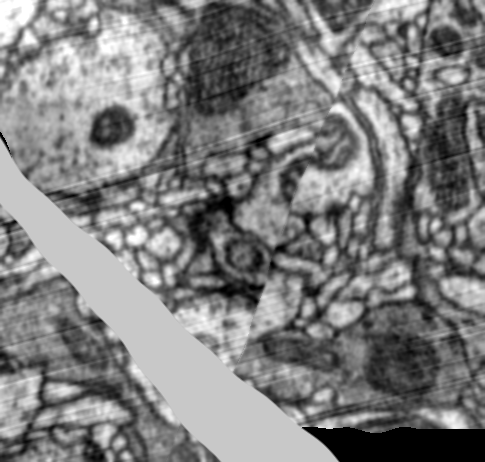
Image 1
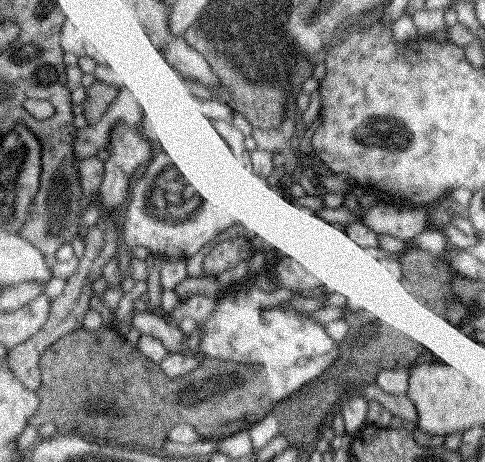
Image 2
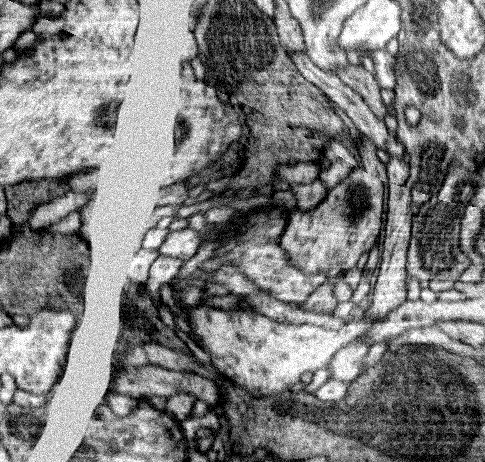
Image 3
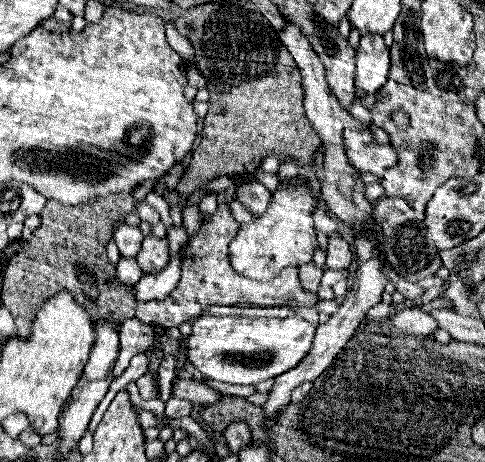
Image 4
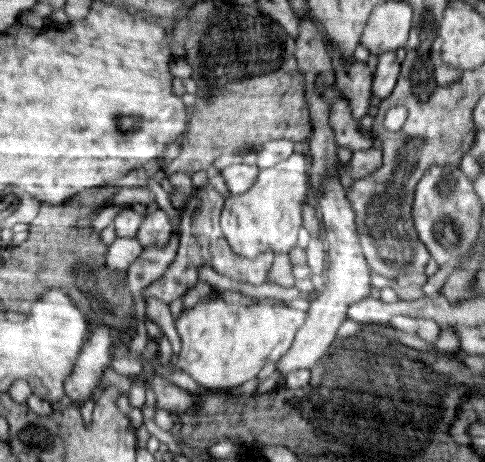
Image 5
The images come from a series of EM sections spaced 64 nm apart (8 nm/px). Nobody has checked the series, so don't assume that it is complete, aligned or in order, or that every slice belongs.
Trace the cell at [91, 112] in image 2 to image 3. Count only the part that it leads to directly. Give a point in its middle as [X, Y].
[363, 82]

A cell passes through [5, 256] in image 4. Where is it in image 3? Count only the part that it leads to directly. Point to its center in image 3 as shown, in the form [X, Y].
[46, 272]

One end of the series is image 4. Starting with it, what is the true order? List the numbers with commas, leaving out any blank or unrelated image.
4, 5, 3, 1, 2

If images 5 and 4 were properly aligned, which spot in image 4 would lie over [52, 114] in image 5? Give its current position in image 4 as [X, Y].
[58, 112]

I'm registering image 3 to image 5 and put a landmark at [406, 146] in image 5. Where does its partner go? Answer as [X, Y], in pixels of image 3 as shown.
[428, 153]

